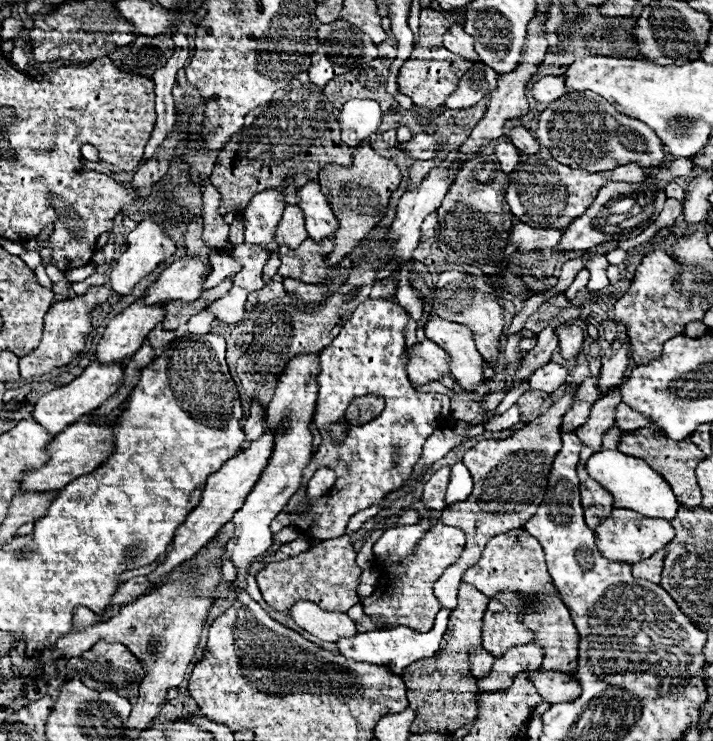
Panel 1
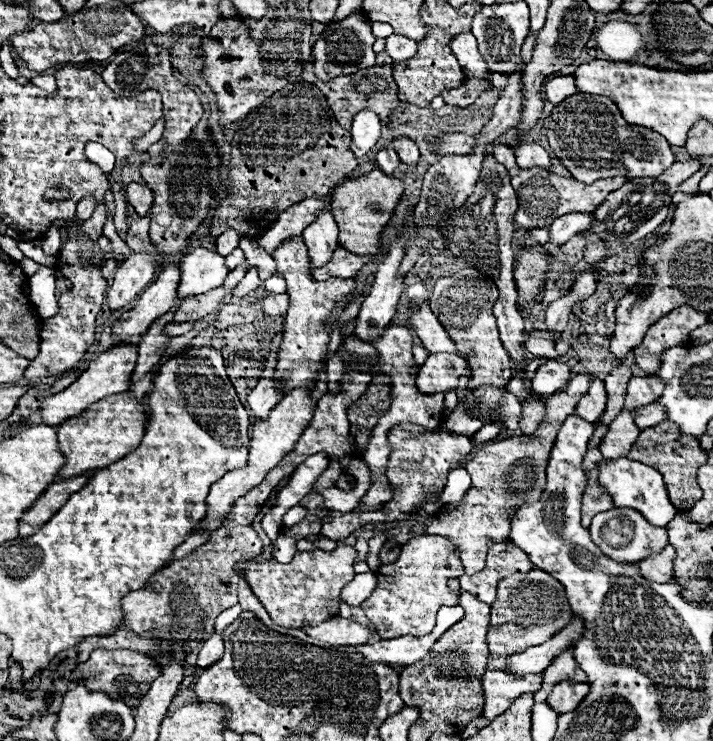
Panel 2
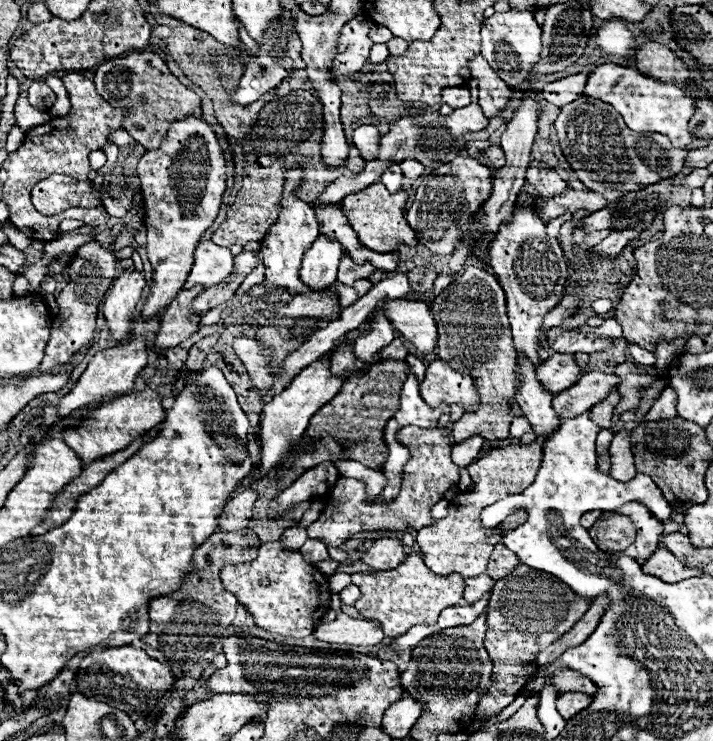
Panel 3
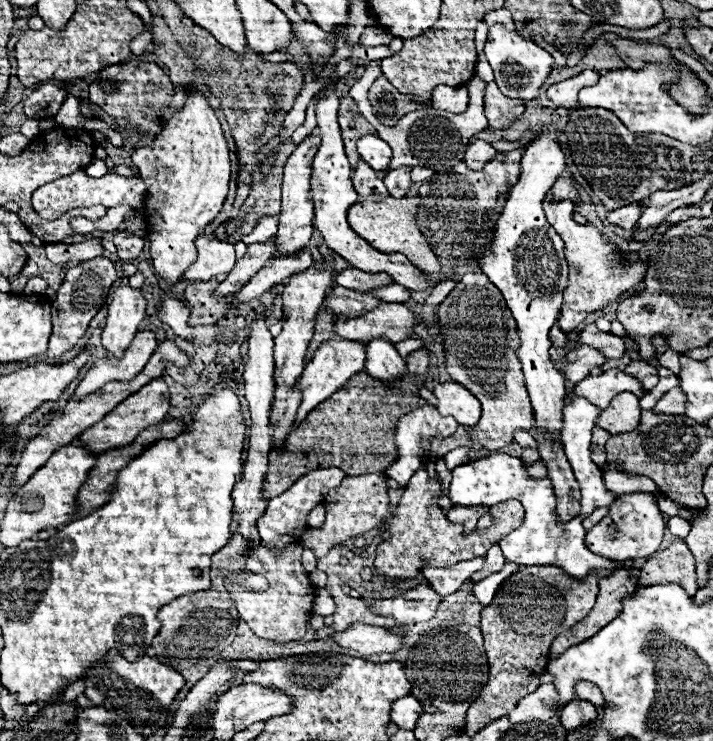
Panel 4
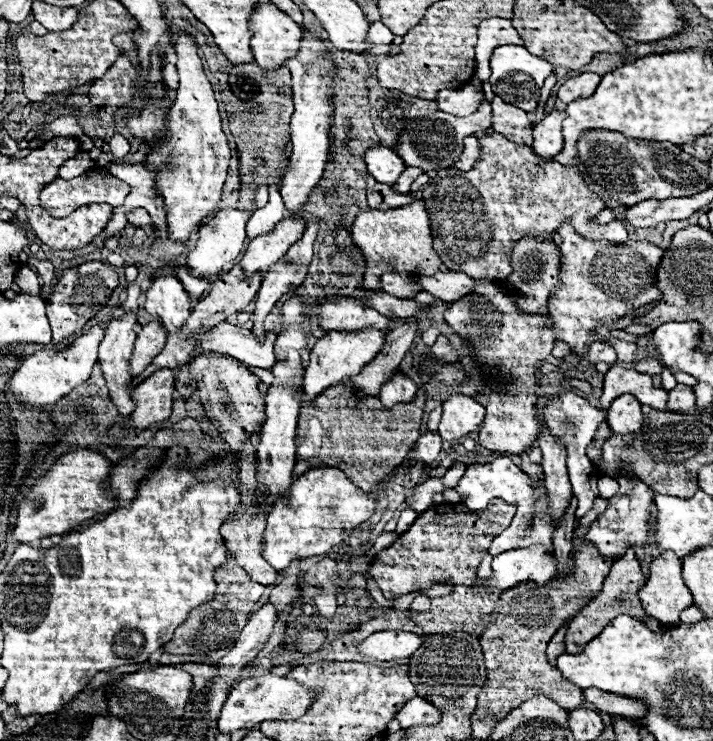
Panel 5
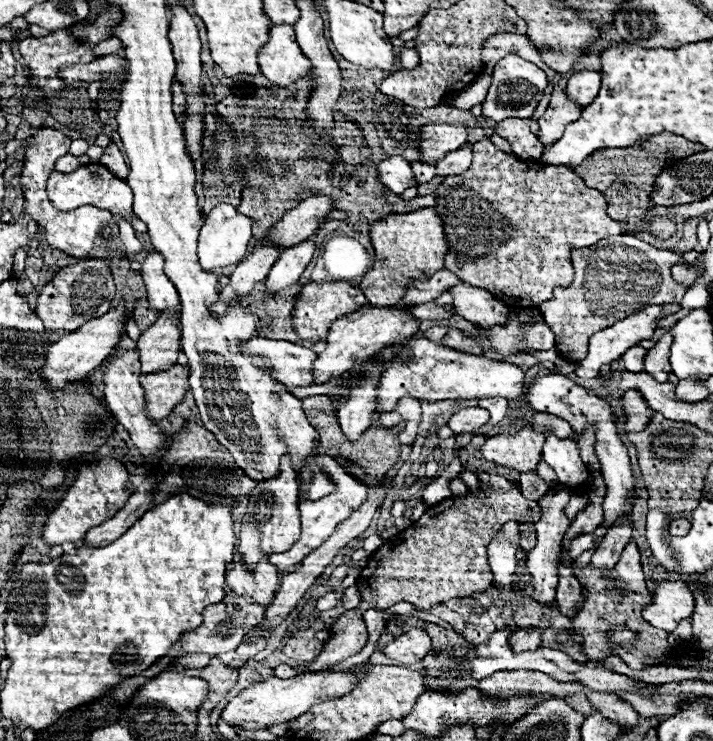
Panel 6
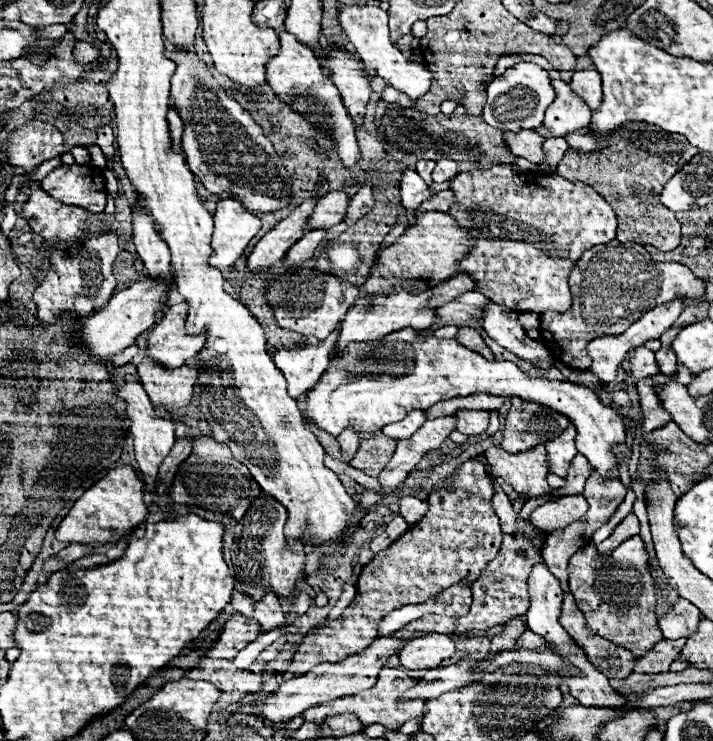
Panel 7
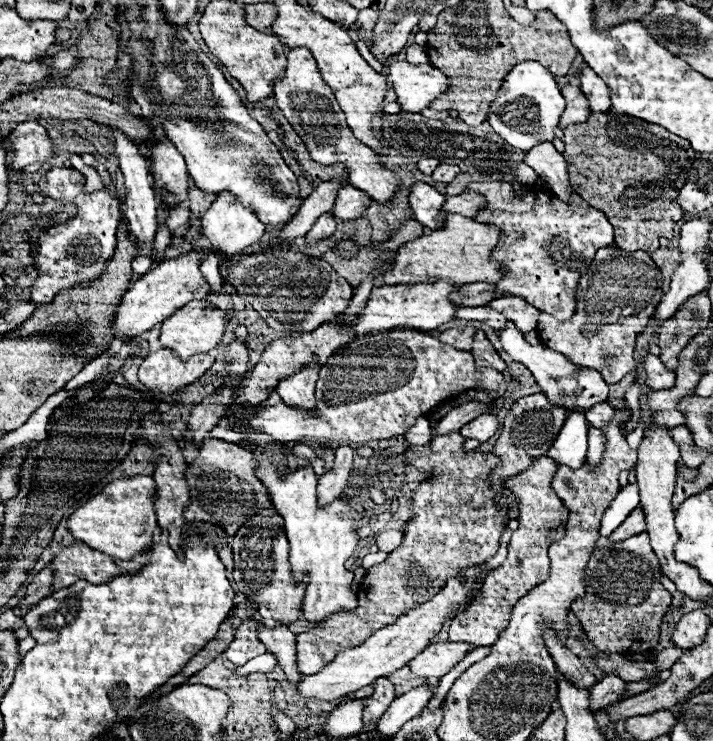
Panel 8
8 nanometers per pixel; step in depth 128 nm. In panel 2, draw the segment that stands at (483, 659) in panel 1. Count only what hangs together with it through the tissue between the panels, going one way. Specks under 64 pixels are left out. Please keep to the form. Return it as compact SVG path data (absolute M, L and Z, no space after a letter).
M486 670L486 678L482 678L482 688L486 696L484 716L492 720L500 712L512 706L512 700L516 696L522 696L522 692L538 692L542 686L540 674L526 674L526 676L512 676L504 672L492 672Z

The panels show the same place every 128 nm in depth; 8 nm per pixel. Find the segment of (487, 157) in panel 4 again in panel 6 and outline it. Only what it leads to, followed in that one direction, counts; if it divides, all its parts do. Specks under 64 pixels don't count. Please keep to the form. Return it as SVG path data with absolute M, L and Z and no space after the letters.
M470 144L456 150L456 152L448 152L448 156L444 156L444 160L440 160L436 164L436 174L438 176L456 176L456 174L464 174L468 170L472 162L472 148Z

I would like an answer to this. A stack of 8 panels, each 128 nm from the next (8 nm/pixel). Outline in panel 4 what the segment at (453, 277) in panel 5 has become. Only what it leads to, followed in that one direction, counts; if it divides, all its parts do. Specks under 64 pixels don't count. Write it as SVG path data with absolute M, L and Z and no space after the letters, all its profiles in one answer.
M334 88L318 100L316 104L316 116L318 116L318 130L322 136L322 144L320 150L314 156L314 166L312 166L312 194L314 194L314 216L316 216L316 228L322 232L326 244L330 250L334 250L336 254L340 254L342 258L346 258L354 268L364 268L366 272L386 272L388 276L392 276L392 280L408 290L428 290L432 286L438 284L438 280L428 280L428 276L424 272L420 272L416 266L412 266L404 254L384 254L384 252L376 252L370 244L366 244L360 236L356 236L356 232L352 232L346 214L348 208L352 204L356 204L358 194L352 188L352 180L350 180L350 164L348 158L344 154L344 146L342 146L342 138L340 138L340 126L338 126L338 98L334 94Z

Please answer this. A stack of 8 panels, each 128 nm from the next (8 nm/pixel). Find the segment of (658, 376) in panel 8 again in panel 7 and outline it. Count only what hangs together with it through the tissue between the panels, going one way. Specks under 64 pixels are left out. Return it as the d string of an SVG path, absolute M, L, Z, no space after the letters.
M646 346L634 348L632 358L630 358L630 364L632 364L630 372L632 372L632 376L638 378L638 380L640 380L640 378L652 378L652 376L660 374L660 368L658 368L658 364L656 364L656 360L654 360L654 352L648 350Z

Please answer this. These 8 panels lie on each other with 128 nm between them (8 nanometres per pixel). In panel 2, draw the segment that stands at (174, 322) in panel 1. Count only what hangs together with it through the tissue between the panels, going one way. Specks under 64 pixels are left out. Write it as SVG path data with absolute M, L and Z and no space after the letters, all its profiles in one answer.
M248 262L238 264L226 278L226 282L220 288L214 288L212 292L206 292L204 296L192 296L186 298L182 302L182 306L176 310L174 318L176 322L194 322L204 318L206 314L210 314L212 310L218 310L220 304L228 302L232 296L232 288L236 288L236 284L240 284L240 280L244 278L244 274L248 272Z

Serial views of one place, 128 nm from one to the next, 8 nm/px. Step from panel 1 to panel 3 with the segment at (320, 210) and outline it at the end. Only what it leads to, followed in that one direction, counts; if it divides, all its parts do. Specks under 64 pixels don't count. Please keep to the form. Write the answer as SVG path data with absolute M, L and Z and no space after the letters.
M318 236L302 258L302 268L298 272L300 280L308 288L316 288L316 292L332 286L342 254L344 252L338 242L332 242L326 236Z

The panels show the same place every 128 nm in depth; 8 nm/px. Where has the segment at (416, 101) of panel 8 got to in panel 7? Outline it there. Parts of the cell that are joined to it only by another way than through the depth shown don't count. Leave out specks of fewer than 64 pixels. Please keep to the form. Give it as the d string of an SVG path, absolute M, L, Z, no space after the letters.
M344 6L338 14L342 32L348 40L352 40L352 46L356 54L362 58L368 70L374 70L380 78L388 80L390 86L404 92L412 100L418 100L418 96L424 96L428 88L432 86L432 72L428 72L426 66L416 66L410 58L406 58L388 38L388 16L384 10L376 6Z

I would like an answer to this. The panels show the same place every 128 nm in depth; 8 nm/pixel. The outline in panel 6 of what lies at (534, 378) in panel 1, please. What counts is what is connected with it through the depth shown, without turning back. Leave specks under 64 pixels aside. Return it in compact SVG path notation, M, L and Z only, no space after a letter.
M662 304L650 306L650 308L646 308L646 310L638 312L638 314L628 316L626 320L620 320L620 322L614 324L612 328L606 328L606 330L602 330L602 332L594 334L594 336L590 338L590 344L588 344L588 356L578 362L576 374L578 374L580 378L594 378L604 364L612 364L614 360L620 360L620 356L622 356L628 348L636 346L636 344L642 342L642 340L650 340L650 338L654 336L654 330L658 328L656 322L658 322L660 318L664 318L664 316L666 316L666 310L664 310Z

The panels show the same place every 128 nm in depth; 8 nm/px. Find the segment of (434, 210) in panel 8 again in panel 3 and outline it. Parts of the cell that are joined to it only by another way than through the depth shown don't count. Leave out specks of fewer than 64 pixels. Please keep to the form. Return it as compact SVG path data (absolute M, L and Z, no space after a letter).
M360 126L354 130L354 146L360 150L364 160L374 160L380 150L380 134L374 126Z

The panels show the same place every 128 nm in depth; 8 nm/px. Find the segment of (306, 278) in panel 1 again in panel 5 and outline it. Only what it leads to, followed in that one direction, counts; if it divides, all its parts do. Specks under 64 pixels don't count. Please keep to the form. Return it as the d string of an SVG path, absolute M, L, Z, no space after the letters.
M396 272L384 274L384 276L380 278L380 282L382 282L382 292L386 292L386 294L390 294L390 296L396 296L396 298L402 298L402 300L412 298L412 296L416 296L418 292L422 292L422 290L420 290L420 284L408 280L408 276L410 276L410 274L396 274Z

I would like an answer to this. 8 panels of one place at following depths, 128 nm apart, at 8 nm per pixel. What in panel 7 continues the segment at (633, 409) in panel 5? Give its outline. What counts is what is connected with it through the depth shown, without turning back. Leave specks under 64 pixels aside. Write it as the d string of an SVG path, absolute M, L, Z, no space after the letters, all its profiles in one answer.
M658 374L654 378L642 378L636 384L638 394L640 394L642 414L644 414L644 422L642 422L644 432L662 428L664 424L668 424L672 420L672 416L668 416L668 412L664 412L664 408L660 408L660 396L656 396L656 390L654 390L656 384L668 384L668 382L676 382L676 378Z

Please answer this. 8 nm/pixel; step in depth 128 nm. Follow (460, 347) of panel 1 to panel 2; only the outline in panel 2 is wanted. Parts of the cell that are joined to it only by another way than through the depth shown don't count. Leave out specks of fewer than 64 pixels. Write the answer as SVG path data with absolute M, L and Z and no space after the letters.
M424 302L420 308L408 318L408 326L414 328L420 344L426 350L446 350L446 352L458 352L454 342L448 338L444 326L438 322L438 318L432 314L430 306Z

